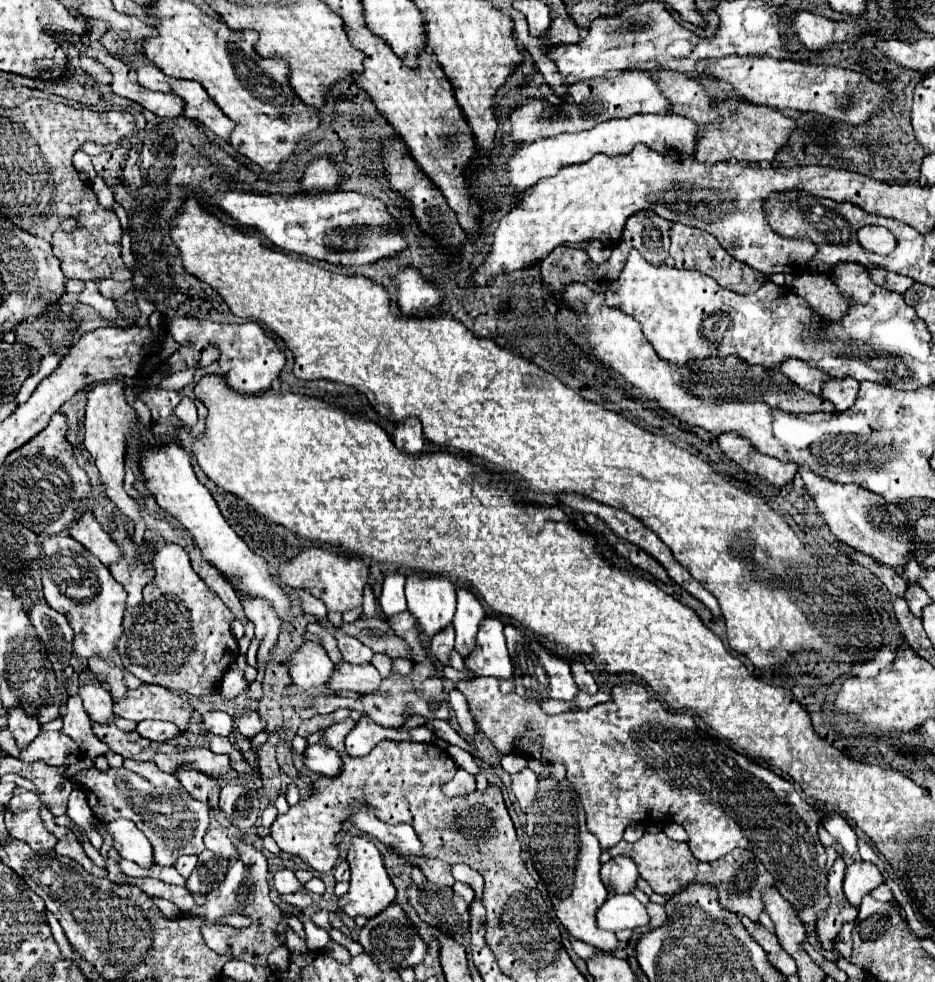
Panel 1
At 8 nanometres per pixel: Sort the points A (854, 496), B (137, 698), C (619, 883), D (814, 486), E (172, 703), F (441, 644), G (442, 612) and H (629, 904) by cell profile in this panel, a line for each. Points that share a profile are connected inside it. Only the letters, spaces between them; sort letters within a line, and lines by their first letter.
A D
B E
C
F
G
H

